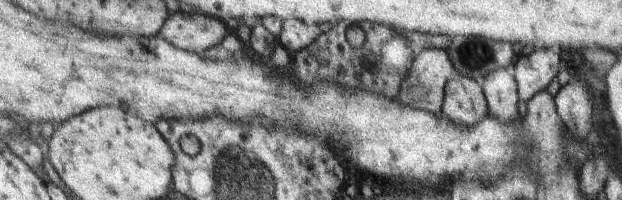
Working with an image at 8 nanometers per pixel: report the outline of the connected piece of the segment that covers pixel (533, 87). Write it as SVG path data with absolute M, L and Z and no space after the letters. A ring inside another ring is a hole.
M542 49L527 55L518 56L512 72L518 83L520 99L525 105L534 95L545 91L553 79L559 75L561 52L555 49Z

